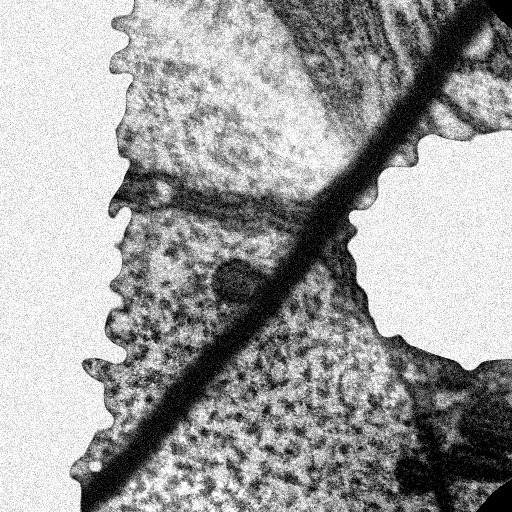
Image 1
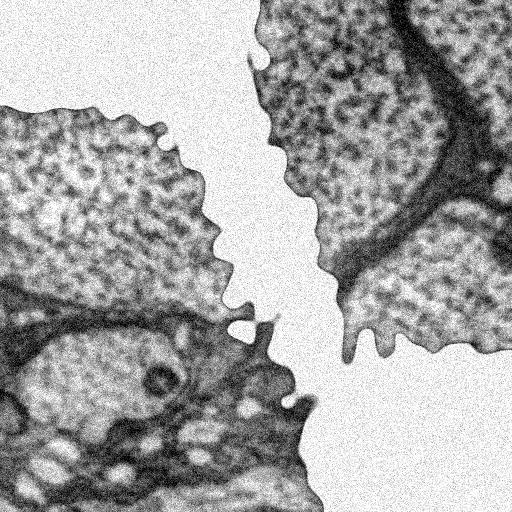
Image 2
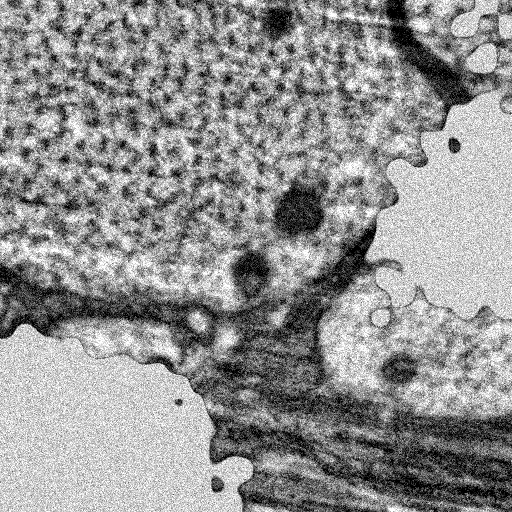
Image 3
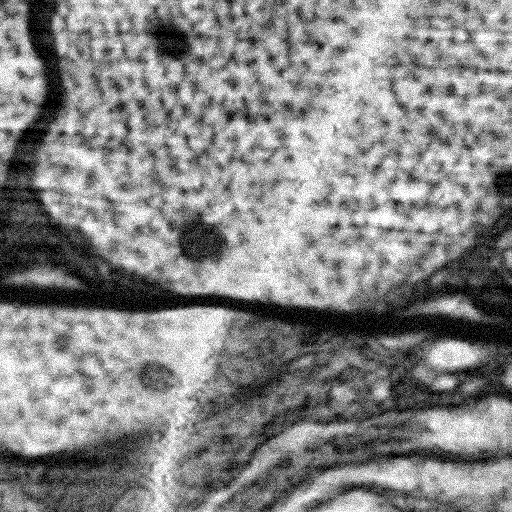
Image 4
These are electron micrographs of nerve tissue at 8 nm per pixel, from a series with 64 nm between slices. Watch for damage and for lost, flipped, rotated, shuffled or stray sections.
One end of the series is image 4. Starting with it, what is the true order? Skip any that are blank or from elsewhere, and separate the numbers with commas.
4, 3, 1, 2

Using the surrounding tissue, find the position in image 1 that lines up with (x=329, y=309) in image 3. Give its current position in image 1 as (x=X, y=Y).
(x=291, y=200)

